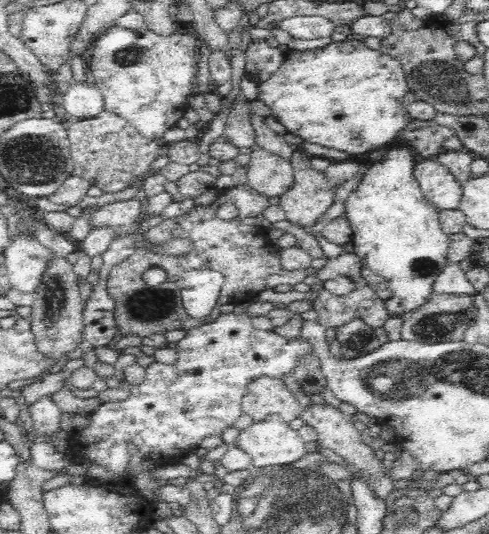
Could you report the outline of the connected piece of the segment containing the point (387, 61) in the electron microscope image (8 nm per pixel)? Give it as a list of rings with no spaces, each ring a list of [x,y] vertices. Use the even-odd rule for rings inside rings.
[[[345,40],[316,50],[289,50],[281,67],[257,91],[287,132],[353,156],[391,144],[410,122],[403,106],[408,84],[399,60],[367,48],[363,41]]]

